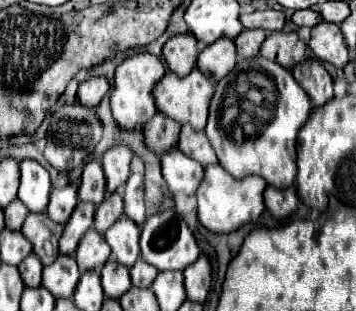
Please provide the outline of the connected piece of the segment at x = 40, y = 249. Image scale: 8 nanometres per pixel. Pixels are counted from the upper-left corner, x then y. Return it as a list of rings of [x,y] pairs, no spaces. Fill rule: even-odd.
[[[45,212],[29,214],[25,218],[25,224],[23,224],[21,232],[33,244],[33,254],[41,260],[43,266],[51,264],[59,254],[57,242],[59,242],[59,236],[63,232],[61,228],[63,226],[49,220],[49,216]]]

